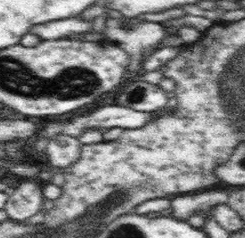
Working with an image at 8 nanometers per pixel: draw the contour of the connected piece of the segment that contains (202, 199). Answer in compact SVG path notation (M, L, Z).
M210 189L202 190L198 193L188 193L186 195L174 197L169 204L170 217L176 217L181 220L190 218L194 212L206 211L210 206L216 203L226 203L226 191L212 191Z

